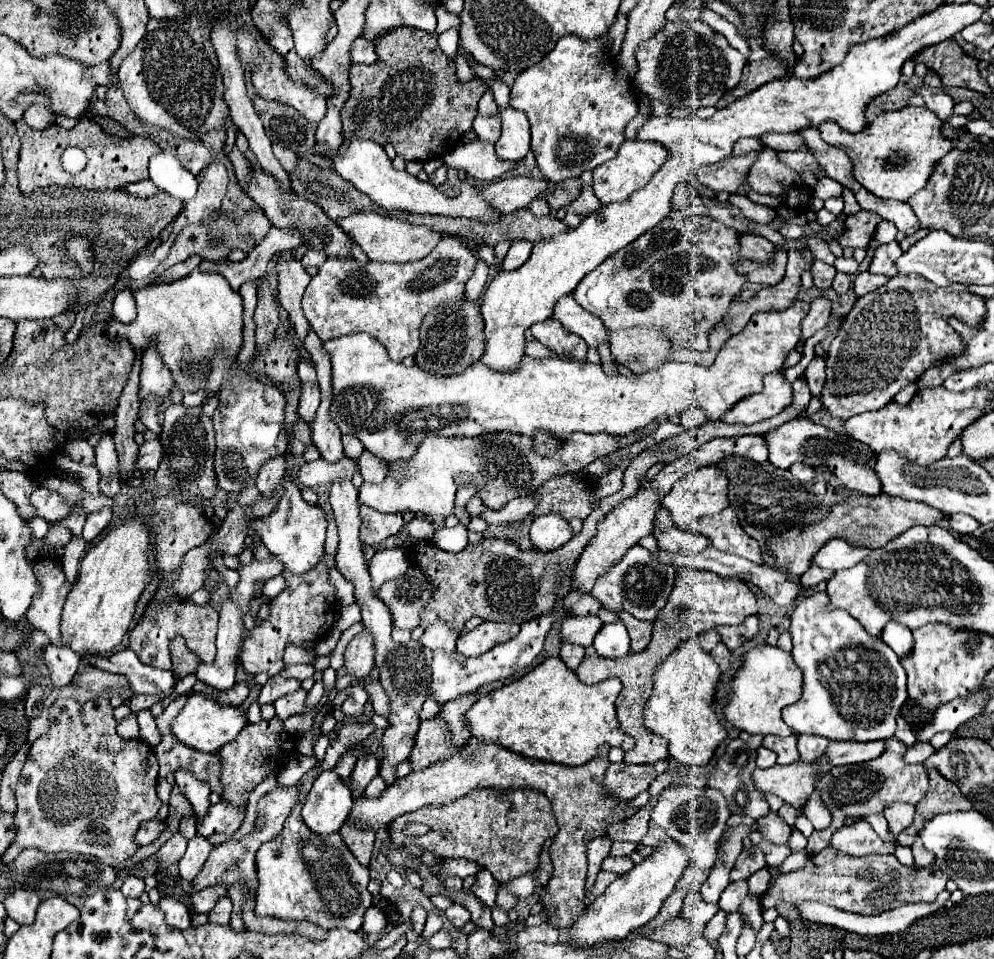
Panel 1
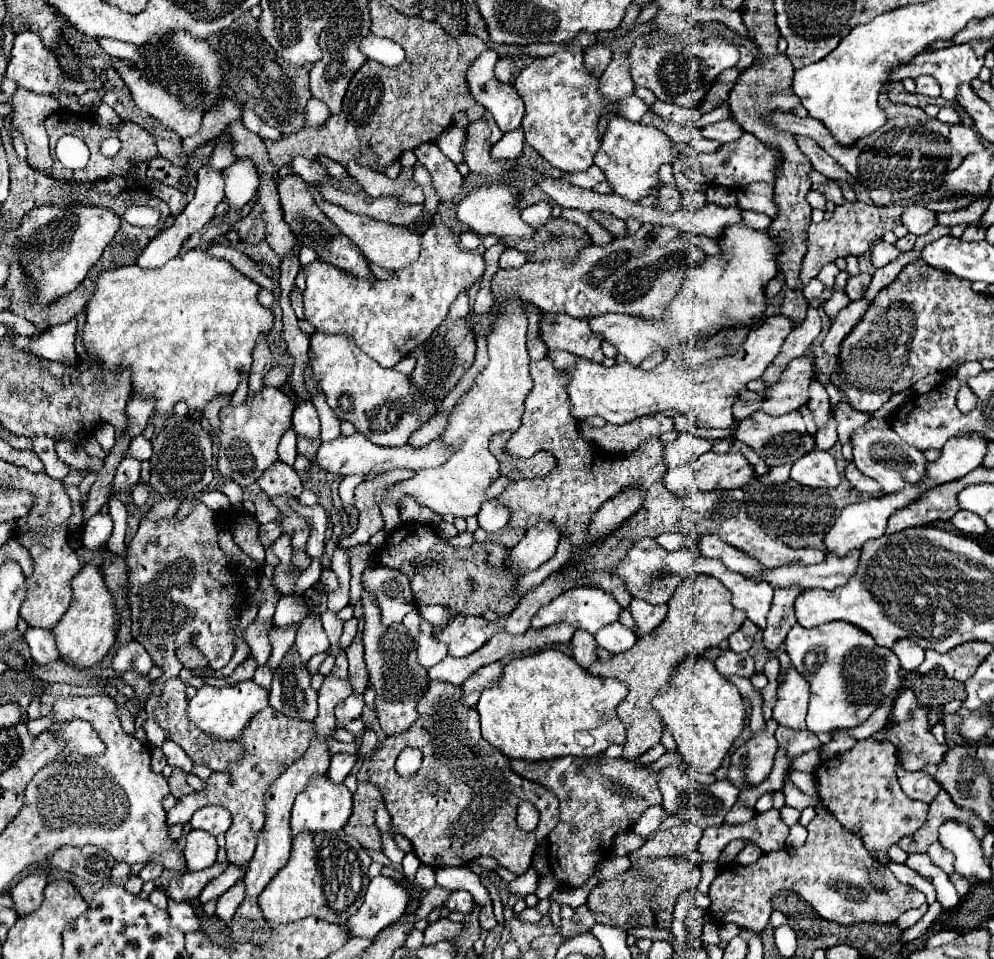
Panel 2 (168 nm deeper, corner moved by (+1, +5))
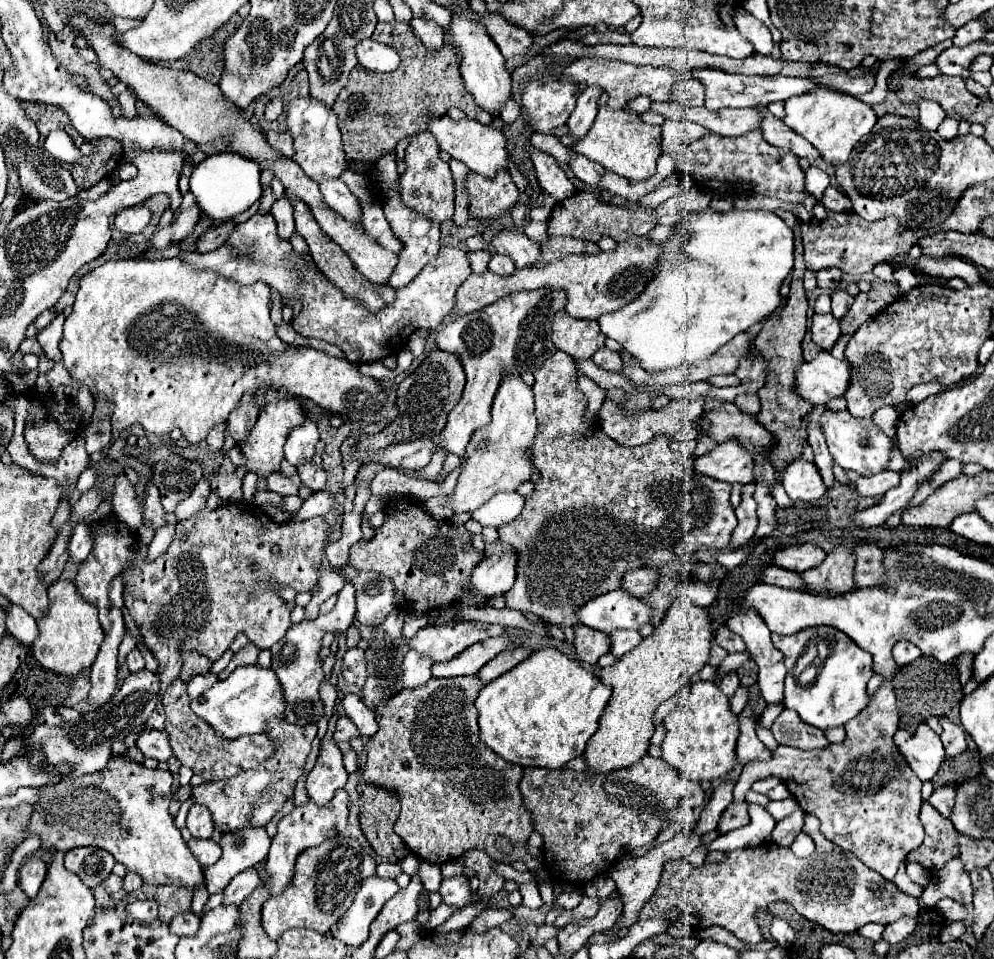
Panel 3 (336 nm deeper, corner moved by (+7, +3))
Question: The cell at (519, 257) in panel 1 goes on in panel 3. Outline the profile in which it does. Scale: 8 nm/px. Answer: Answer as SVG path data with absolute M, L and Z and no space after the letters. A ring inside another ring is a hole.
M493 254L491 262L489 262L489 270L495 272L495 274L507 276L507 274L515 272L515 264L507 256L503 256L503 254Z

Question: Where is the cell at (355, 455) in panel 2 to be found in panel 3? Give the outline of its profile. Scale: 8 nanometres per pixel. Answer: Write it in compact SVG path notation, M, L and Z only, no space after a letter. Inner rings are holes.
M535 290L535 292L513 292L497 300L495 304L489 304L487 308L479 312L471 312L465 316L455 318L447 326L439 328L433 334L435 344L441 350L453 352L461 358L461 364L467 374L467 384L463 398L457 402L457 406L449 412L447 424L439 436L433 438L421 438L407 444L395 444L385 450L379 450L375 454L365 450L355 450L353 456L359 460L361 466L365 464L381 464L385 468L405 468L405 470L421 470L425 468L433 454L441 448L445 452L463 456L465 446L471 438L471 434L491 422L491 404L493 396L497 392L497 386L501 382L501 376L507 372L533 372L539 368L539 364L551 356L557 348L551 344L551 320L555 312L563 310L565 304L565 292L563 290Z

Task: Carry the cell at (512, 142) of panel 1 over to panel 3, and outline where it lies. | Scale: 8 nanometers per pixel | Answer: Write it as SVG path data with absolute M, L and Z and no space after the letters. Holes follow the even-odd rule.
M451 8L451 12L453 12L453 18L449 24L449 32L453 38L453 46L461 50L459 72L461 72L463 84L467 92L475 98L475 104L479 104L479 108L483 108L485 112L491 112L491 116L499 116L501 108L511 98L511 74L507 74L505 70L503 56L497 44L487 36L487 30L477 20L473 20L465 12L459 12L457 8Z

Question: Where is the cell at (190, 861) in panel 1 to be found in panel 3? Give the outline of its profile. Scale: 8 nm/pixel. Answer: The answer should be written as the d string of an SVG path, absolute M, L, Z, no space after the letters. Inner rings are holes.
M191 838L187 842L189 850L193 852L193 856L199 860L201 868L207 868L211 864L215 864L221 858L221 846L213 840L201 840L201 838Z

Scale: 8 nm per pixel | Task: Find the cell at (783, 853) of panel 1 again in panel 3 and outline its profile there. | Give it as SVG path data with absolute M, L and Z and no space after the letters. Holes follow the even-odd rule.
M731 804L731 806L723 812L717 830L719 830L721 834L727 834L727 832L731 832L731 830L735 830L735 828L747 826L749 820L751 820L751 818L749 818L749 814L747 814L747 804Z

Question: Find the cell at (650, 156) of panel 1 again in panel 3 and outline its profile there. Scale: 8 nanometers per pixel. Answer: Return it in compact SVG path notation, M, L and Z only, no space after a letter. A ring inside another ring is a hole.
M607 94L599 98L599 114L587 136L575 146L591 162L627 178L629 182L643 182L655 174L655 162L661 156L661 126L645 124L631 110L613 110L607 104Z

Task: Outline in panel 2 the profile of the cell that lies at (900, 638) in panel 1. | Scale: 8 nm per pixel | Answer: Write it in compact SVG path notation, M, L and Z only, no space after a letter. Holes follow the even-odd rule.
M907 638L895 642L895 646L893 646L891 650L893 650L895 656L899 658L901 668L903 668L905 672L917 670L917 668L921 666L921 662L925 660L925 650L923 650L921 646L917 646L913 640L907 640Z

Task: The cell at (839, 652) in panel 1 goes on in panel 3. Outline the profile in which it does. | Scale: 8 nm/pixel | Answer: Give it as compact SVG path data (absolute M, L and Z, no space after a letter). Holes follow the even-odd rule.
M813 626L791 636L773 634L773 644L783 652L787 678L785 678L785 708L791 708L799 718L819 730L837 728L855 718L867 706L867 682L873 676L873 656L859 648L849 636L831 626ZM805 666L817 666L819 674L811 686L801 686L795 672Z

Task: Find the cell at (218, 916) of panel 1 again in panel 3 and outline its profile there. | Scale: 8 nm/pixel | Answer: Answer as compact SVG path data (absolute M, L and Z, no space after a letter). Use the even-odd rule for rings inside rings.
M255 870L241 872L231 880L231 884L223 892L223 906L239 906L259 884L259 876L255 876Z

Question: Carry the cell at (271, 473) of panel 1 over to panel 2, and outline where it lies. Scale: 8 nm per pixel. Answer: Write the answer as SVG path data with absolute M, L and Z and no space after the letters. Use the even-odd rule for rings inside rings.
M275 462L259 480L257 484L261 486L261 490L269 496L281 496L281 494L291 494L291 496L299 496L303 492L303 484L299 474L293 470L293 466L287 466L283 462Z

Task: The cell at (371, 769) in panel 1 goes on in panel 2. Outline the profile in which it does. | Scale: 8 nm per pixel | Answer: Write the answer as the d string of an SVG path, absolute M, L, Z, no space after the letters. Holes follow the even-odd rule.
M365 728L363 738L361 738L361 748L359 748L361 756L371 756L371 754L373 754L373 750L375 750L377 746L379 746L379 742L377 742L375 730L373 730L373 728Z

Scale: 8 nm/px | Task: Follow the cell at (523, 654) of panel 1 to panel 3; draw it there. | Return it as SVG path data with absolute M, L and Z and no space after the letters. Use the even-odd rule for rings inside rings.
M613 590L579 608L577 622L599 632L611 632L617 628L637 630L641 624L649 622L649 616L651 608L639 598L627 596L623 590Z

